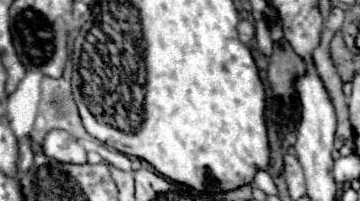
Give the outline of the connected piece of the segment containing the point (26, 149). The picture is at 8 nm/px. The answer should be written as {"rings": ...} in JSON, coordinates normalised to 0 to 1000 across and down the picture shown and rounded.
{"rings":[[[75,682],[53,692],[53,861],[69,861],[92,821],[92,751]]]}

